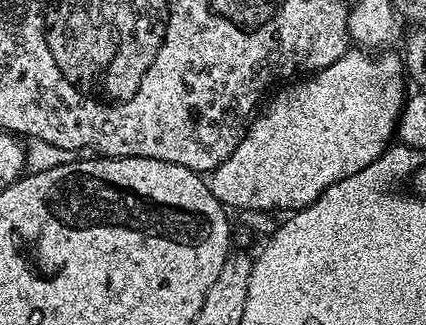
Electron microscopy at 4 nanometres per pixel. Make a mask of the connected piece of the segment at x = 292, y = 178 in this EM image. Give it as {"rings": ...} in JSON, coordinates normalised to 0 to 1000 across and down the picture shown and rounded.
{"rings":[[[833,145],[791,182],[791,194],[664,268],[676,274],[657,271],[636,326],[587,375],[556,465],[493,535],[495,597],[545,646],[700,649],[735,628],[782,563],[838,538],[838,526],[876,505],[920,443],[951,332],[951,188],[939,166],[934,175],[918,160],[927,157],[871,175],[880,169]]]}

